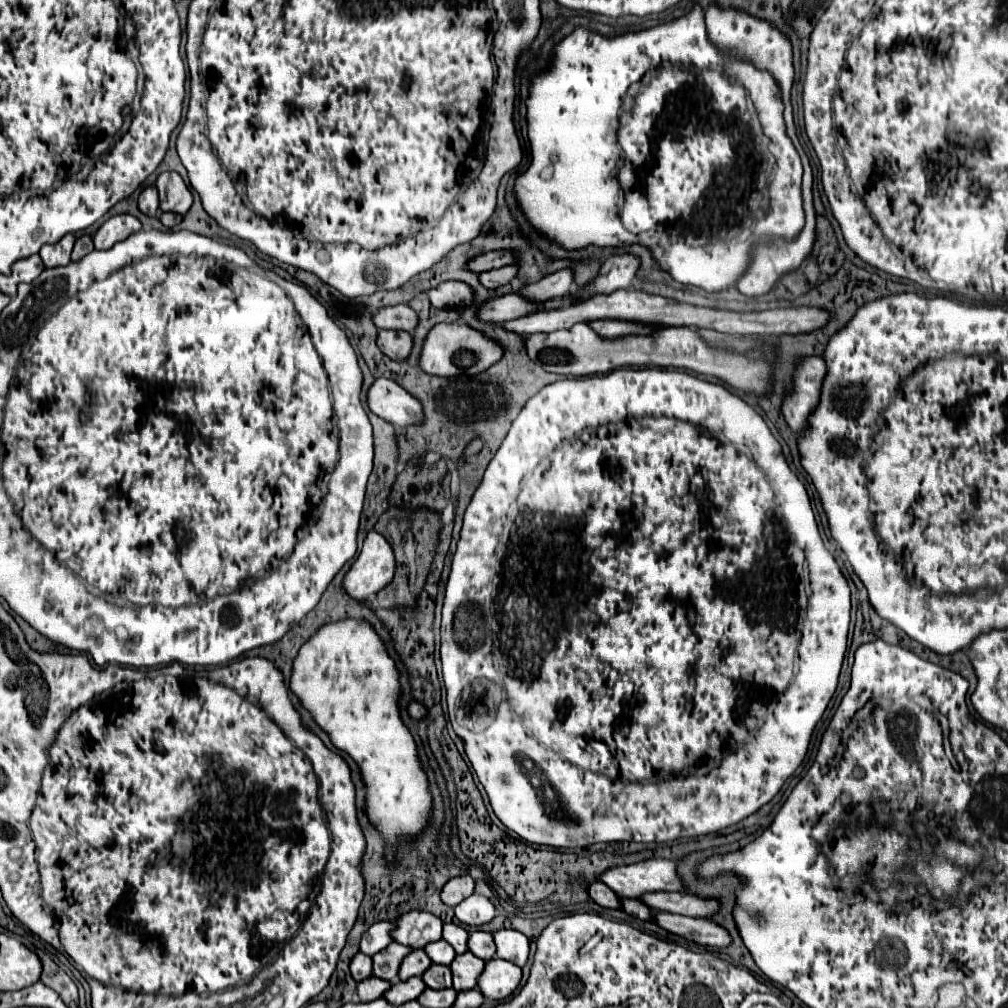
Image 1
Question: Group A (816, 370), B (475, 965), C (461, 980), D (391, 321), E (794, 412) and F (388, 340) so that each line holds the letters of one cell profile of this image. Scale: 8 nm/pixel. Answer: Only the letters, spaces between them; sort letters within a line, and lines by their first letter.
A E
B C
D
F

